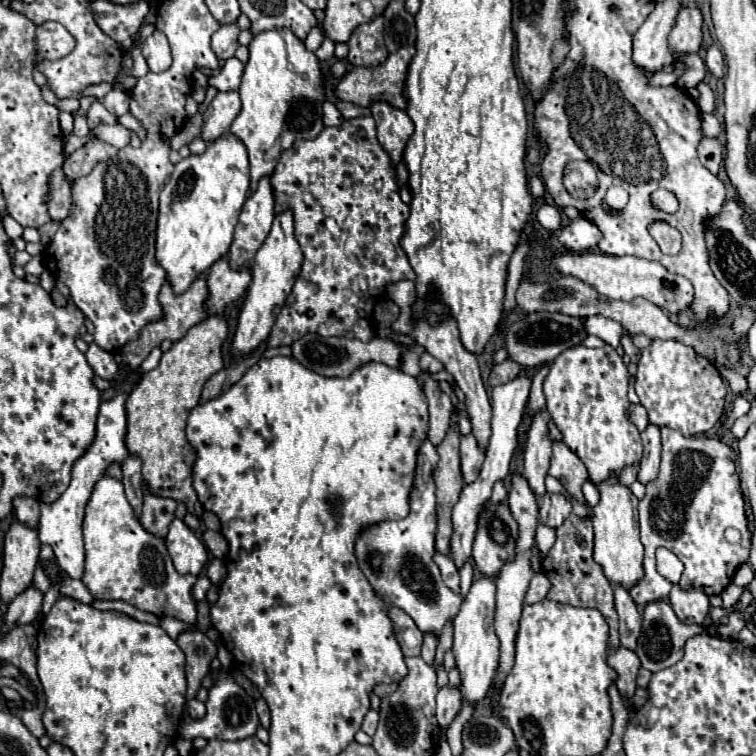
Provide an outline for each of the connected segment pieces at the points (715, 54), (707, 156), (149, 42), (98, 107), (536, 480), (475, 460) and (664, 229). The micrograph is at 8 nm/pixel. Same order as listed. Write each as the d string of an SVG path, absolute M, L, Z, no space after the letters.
M712 45L712 47L708 49L706 67L708 67L708 71L710 71L716 79L720 79L720 77L724 75L724 57L722 57L722 53L720 53L720 49L718 49L716 45Z
M704 137L698 145L698 155L700 155L700 161L712 171L712 173L718 173L720 165L724 163L724 147L722 143L714 137Z
M158 29L146 37L146 41L142 45L142 53L144 53L144 59L150 67L150 71L166 71L172 65L168 39Z
M94 101L92 107L90 107L90 111L88 111L88 123L90 123L90 127L94 127L98 121L116 123L116 121L114 121L114 115L110 115L104 105L102 105L100 101Z
M540 409L534 413L528 435L526 435L526 447L524 447L524 471L522 475L528 479L530 487L538 497L546 493L544 479L550 467L552 457L552 439L548 435L548 423L550 415L546 409Z
M470 433L466 437L462 437L460 443L460 459L462 459L462 475L466 483L476 481L480 467L484 463L484 451L480 451L480 445L476 443L476 437Z
M652 223L650 225L650 235L656 239L656 243L660 245L662 253L666 255L676 255L680 251L680 243L682 243L682 237L680 233L670 227L668 223Z

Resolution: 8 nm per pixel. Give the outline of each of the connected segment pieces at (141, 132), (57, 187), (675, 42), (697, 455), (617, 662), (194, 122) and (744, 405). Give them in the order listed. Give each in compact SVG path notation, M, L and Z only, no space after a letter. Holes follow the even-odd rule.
M129 113L120 117L117 117L117 122L122 126L134 131L141 140L144 140L146 137L146 131L142 127L140 121Z
M64 169L52 171L52 183L48 187L48 215L52 221L64 221L72 215L72 183L66 179Z
M682 9L676 25L670 31L668 45L672 51L696 53L702 43L702 13L700 9Z
M662 427L662 463L660 473L652 483L646 483L646 495L640 499L640 541L644 545L644 577L630 587L630 595L638 605L648 605L652 601L668 601L672 583L656 573L656 549L666 547L684 563L684 573L680 577L682 589L702 589L706 595L722 593L732 581L738 565L748 561L750 551L750 531L744 513L744 495L740 489L740 479L736 471L736 453L732 447L712 437L684 437L680 431ZM726 529L738 529L740 541L726 541Z
M618 647L608 655L608 665L616 671L616 685L624 699L630 699L636 691L636 673L640 669L640 659L634 651L626 647Z
M196 113L194 117L190 117L190 121L186 123L186 127L170 141L172 149L180 149L182 145L188 145L190 141L194 141L196 137L200 137L200 131L202 131L202 125L204 125L204 113Z
M744 395L736 397L736 399L734 399L734 407L732 407L732 411L730 411L730 415L728 415L728 419L726 419L726 423L720 427L718 435L722 435L722 431L724 431L726 427L732 427L732 423L734 423L738 417L746 415L748 411L750 411L750 401L748 401L748 397L744 397Z

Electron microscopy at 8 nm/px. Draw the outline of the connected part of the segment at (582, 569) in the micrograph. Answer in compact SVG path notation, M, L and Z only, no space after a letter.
M568 495L572 503L572 513L568 519L564 519L562 527L556 529L556 543L550 549L550 555L542 563L542 571L548 575L552 589L548 593L548 599L558 601L558 603L568 603L568 605L578 605L578 607L590 607L598 609L608 627L610 627L610 649L616 649L620 645L618 641L618 615L614 609L614 595L612 595L612 585L606 579L602 567L592 559L592 547L594 547L594 531L592 531L592 521L590 521L590 507L586 503L580 503Z

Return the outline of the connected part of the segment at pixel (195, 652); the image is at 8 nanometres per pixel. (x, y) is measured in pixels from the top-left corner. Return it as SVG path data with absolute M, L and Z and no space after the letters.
M184 631L176 639L176 643L186 655L186 679L188 679L186 699L194 699L202 685L202 679L210 671L210 663L216 657L218 649L216 649L216 643L212 643L200 631Z

